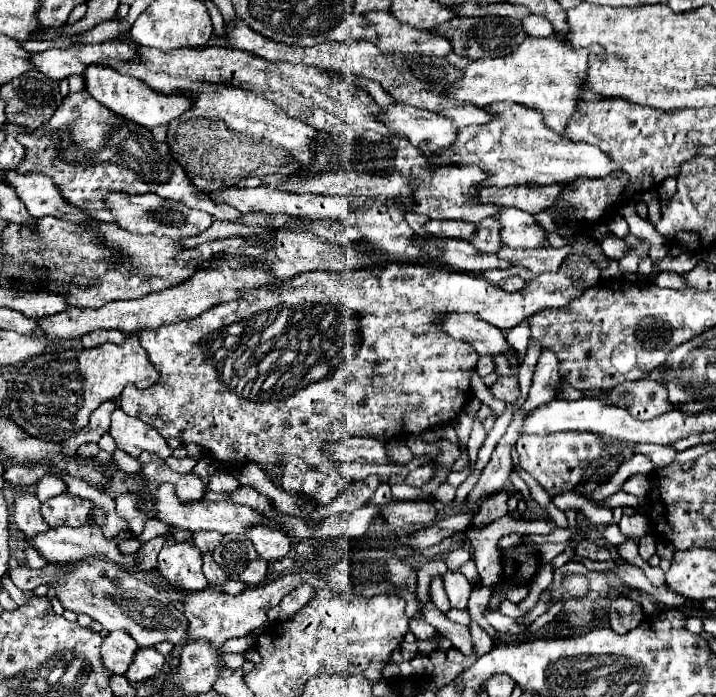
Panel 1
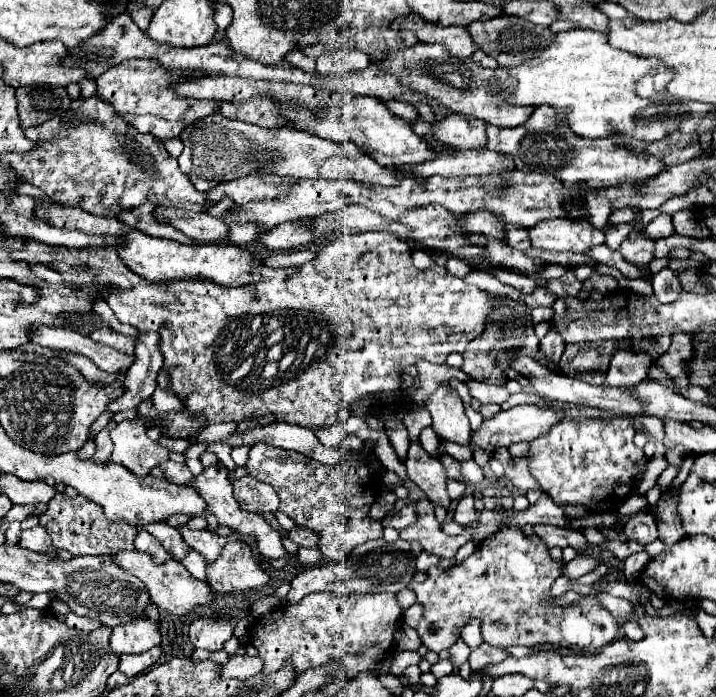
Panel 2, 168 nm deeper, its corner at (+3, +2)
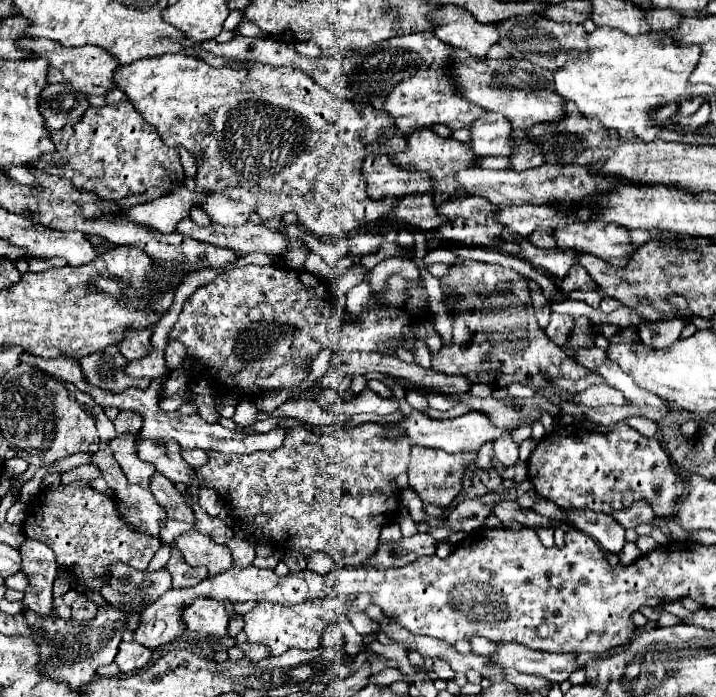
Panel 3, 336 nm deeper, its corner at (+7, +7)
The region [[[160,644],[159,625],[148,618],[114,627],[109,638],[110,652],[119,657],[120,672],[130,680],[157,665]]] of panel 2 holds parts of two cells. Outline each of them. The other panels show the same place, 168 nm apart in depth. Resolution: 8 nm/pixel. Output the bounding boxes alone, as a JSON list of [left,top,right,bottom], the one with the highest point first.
[[109,618,160,657],[119,646,161,680]]

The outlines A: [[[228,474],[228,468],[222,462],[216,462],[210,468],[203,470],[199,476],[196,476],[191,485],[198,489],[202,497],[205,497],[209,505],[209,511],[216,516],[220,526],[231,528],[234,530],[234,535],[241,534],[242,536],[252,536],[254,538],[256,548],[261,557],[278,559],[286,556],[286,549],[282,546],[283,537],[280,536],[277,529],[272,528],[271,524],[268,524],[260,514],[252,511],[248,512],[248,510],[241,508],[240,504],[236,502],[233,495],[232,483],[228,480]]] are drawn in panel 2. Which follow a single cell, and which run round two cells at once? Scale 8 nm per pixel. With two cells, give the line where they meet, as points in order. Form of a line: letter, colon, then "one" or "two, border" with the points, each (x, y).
A: one

